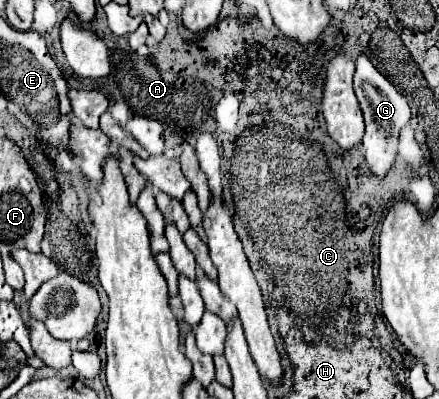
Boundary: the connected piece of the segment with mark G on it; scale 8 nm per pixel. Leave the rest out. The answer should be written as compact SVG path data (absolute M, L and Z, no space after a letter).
M359 54L355 60L355 76L353 88L365 118L365 136L363 136L363 150L365 162L369 164L371 172L377 176L385 176L395 162L397 156L397 138L405 124L411 120L411 110L407 100L397 92L397 88L371 64L365 54Z

